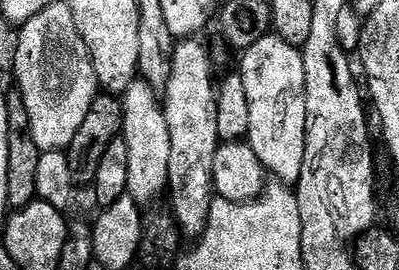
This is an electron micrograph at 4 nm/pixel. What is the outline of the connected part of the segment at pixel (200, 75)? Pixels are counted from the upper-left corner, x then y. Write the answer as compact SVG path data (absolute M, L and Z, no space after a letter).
M190 37L178 42L173 49L171 61L171 77L163 88L163 106L167 133L171 133L171 162L167 165L167 203L171 208L177 227L182 236L197 237L202 234L209 220L211 205L215 198L213 190L213 170L215 169L215 153L222 144L217 124L217 90L215 79L213 83L213 63L209 60L209 51L203 44L197 43L196 38Z

